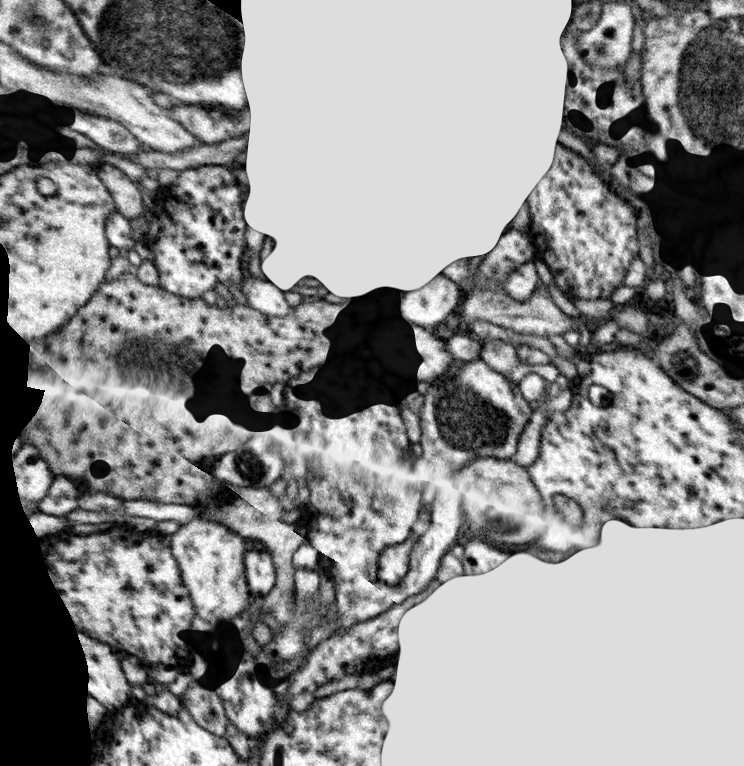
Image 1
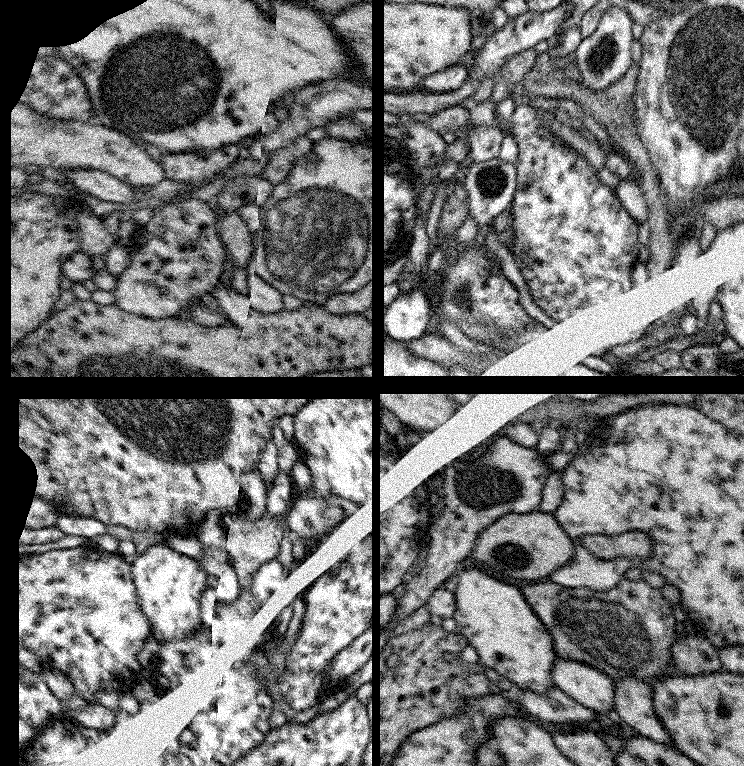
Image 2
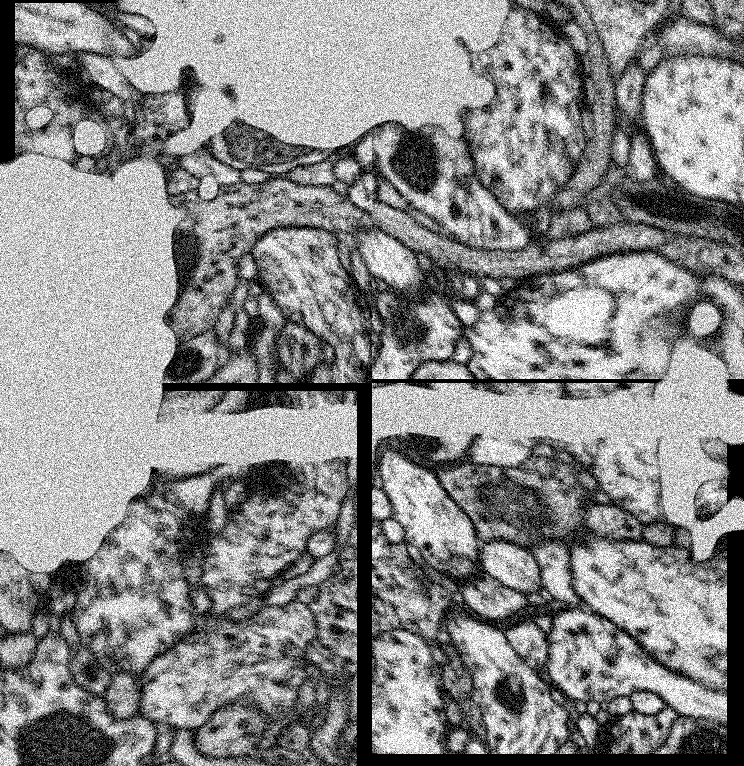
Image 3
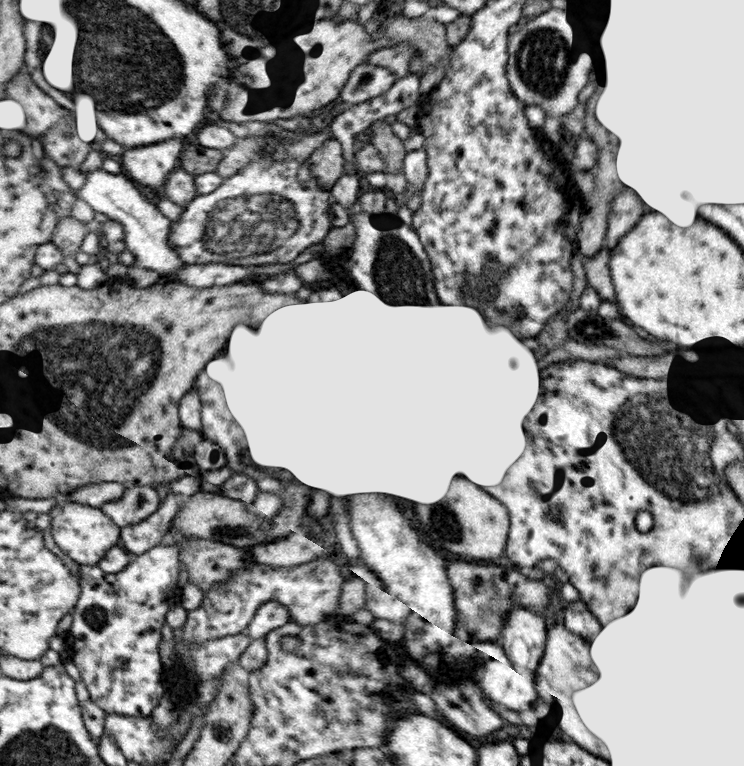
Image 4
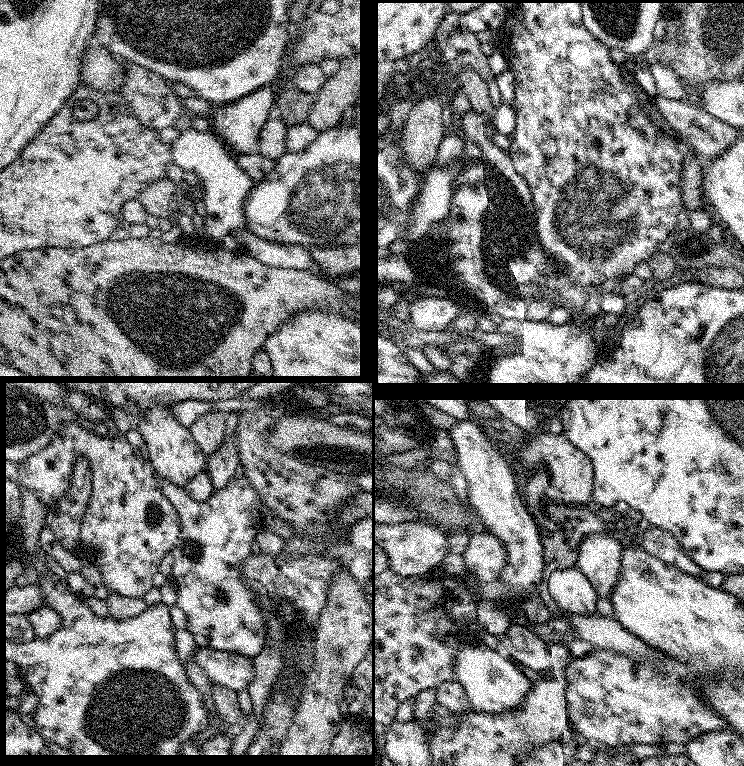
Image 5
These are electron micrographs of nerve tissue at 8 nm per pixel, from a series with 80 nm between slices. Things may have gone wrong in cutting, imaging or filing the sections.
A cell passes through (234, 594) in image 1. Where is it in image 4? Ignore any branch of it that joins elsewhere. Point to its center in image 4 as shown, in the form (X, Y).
(84, 533)

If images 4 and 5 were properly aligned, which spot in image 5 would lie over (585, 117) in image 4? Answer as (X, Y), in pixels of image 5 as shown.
(655, 56)

